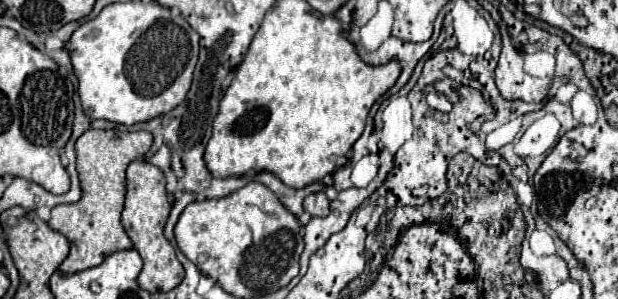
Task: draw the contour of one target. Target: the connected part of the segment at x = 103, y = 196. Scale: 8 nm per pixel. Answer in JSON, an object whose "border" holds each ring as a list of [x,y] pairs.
{"border":[[[91,129],[77,139],[75,143],[77,173],[83,197],[77,203],[53,207],[51,219],[47,221],[49,227],[65,235],[71,245],[67,259],[59,265],[59,271],[79,273],[101,265],[103,259],[115,251],[125,251],[133,247],[131,239],[127,237],[121,225],[121,211],[125,199],[125,169],[131,161],[143,159],[151,143],[153,137],[147,131],[129,133],[119,129],[107,129],[107,131]]]}

